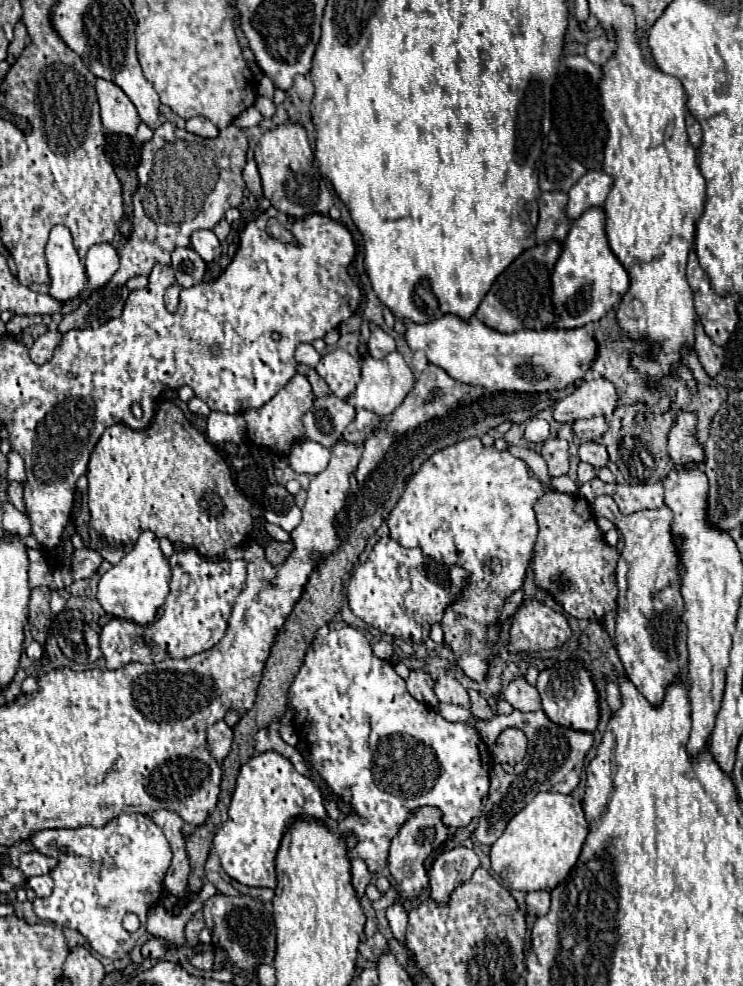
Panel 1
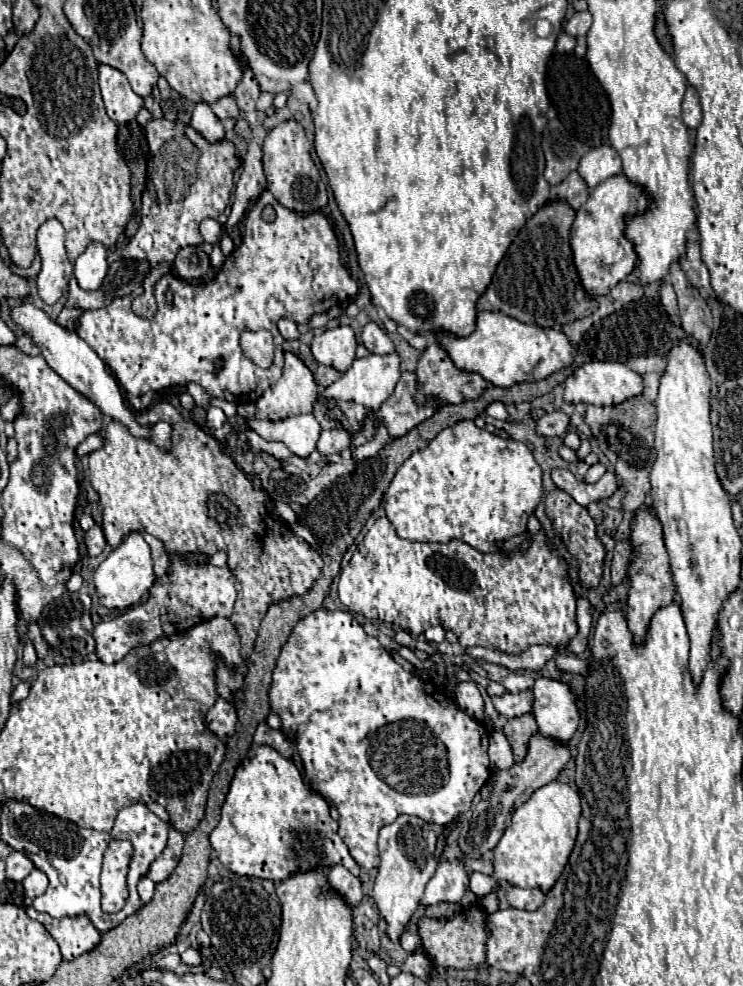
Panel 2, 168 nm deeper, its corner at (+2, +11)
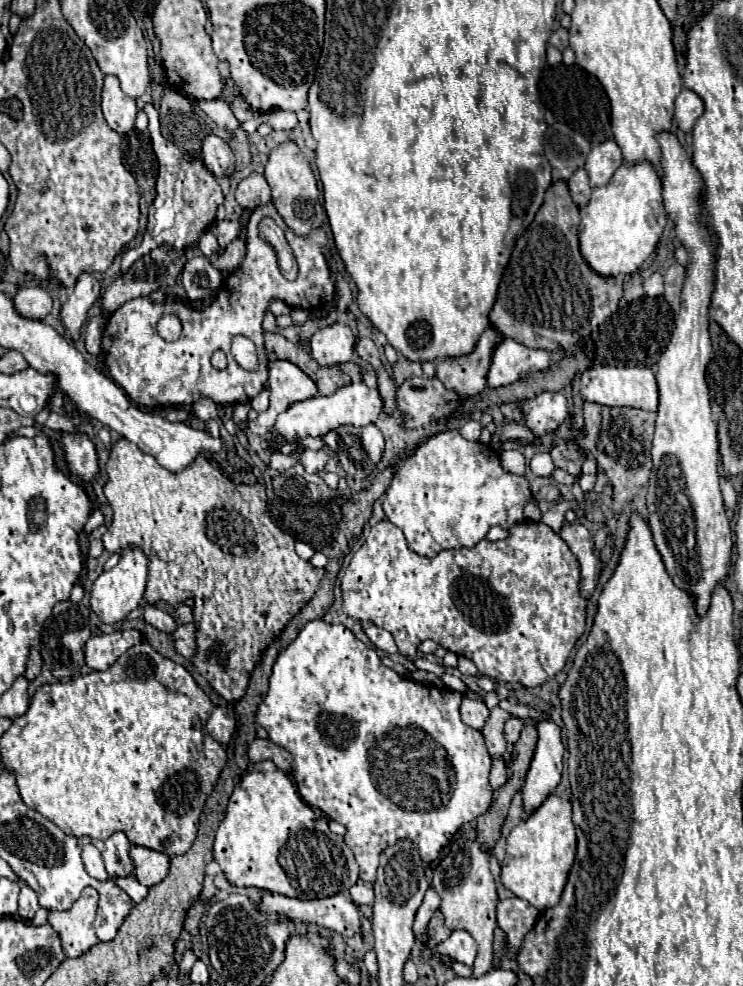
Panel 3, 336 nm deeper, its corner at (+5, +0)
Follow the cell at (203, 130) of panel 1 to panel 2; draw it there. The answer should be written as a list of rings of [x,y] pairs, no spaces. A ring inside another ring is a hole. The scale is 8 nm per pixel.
[[[199,102],[195,106],[193,116],[191,116],[191,126],[211,144],[221,142],[225,138],[223,124],[219,122],[219,118],[213,114],[213,110],[205,102]]]

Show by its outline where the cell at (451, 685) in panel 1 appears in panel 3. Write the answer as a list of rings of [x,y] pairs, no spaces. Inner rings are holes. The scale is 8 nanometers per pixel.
[[[464,699],[460,705],[460,713],[462,713],[462,721],[472,727],[472,729],[482,729],[484,721],[488,717],[488,707],[480,701],[472,701],[472,699]]]

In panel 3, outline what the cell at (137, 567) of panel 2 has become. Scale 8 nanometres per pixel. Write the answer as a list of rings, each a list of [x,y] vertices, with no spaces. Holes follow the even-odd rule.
[[[130,549],[122,555],[116,567],[110,571],[104,571],[92,585],[92,597],[90,605],[92,611],[104,621],[104,623],[118,623],[122,621],[130,611],[134,611],[146,591],[146,573],[148,573],[148,559],[140,549]]]

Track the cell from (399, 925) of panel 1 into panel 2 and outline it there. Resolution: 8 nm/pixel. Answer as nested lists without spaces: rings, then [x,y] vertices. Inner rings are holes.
[[[403,932],[403,936],[401,936],[401,948],[407,952],[407,954],[413,954],[415,952],[415,948],[417,948],[417,944],[419,944],[419,936],[417,934],[413,934],[413,932]]]

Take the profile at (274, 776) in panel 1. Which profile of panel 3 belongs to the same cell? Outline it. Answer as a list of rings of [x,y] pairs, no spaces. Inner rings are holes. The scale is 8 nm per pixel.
[[[272,761],[250,763],[242,781],[234,787],[226,815],[214,837],[214,859],[222,867],[228,883],[236,887],[256,887],[298,899],[328,897],[332,893],[348,891],[358,881],[358,865],[344,839],[328,829],[328,819],[318,817],[316,811],[304,803],[296,785],[286,773],[276,769]]]

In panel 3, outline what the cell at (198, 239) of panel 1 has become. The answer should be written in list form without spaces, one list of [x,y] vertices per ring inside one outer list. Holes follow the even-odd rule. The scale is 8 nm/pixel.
[[[206,231],[206,233],[200,237],[198,249],[200,249],[206,257],[210,257],[210,259],[216,257],[216,253],[220,251],[220,245],[218,245],[218,241],[216,241],[216,237],[214,237],[212,231]]]

